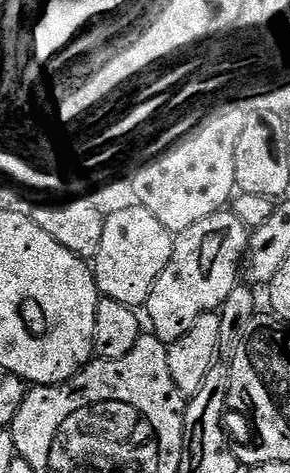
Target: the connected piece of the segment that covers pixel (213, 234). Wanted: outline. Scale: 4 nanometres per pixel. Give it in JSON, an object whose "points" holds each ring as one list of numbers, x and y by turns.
{"points":[[232,212,212,214,207,220,187,228,173,240,173,251,167,268,155,280,151,296,143,310,149,313,153,337,172,344,199,320,202,314,220,311,222,304,239,285,237,269,242,269,249,248,250,231]]}

